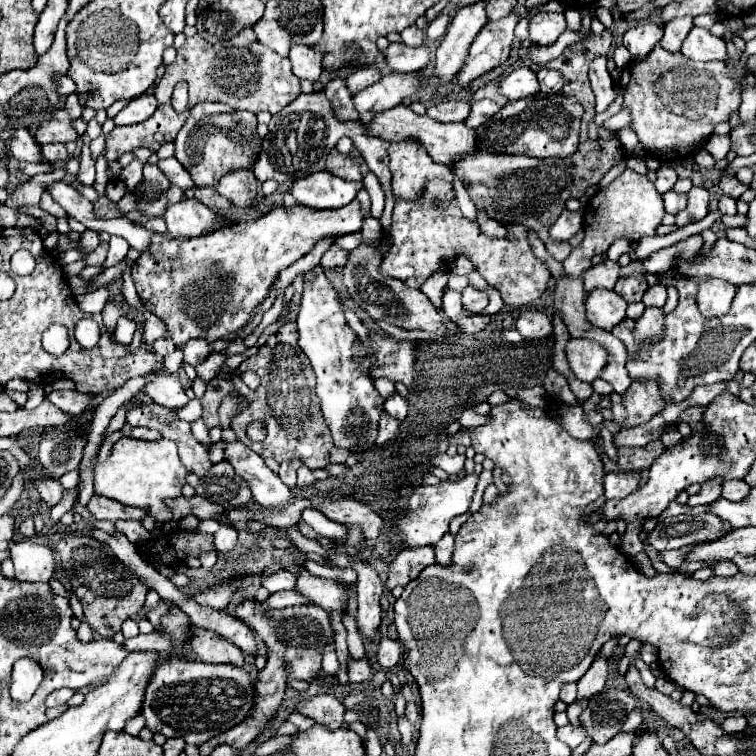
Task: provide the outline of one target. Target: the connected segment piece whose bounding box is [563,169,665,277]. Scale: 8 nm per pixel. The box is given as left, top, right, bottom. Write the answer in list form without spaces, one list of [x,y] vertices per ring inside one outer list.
[[[625,169],[617,179],[613,179],[607,187],[599,189],[585,203],[585,209],[583,209],[585,239],[563,261],[565,273],[579,277],[583,271],[591,267],[591,257],[605,253],[615,239],[639,241],[645,235],[655,235],[655,229],[661,225],[663,215],[665,215],[663,199],[657,193],[655,185],[645,175],[639,175],[633,169]]]

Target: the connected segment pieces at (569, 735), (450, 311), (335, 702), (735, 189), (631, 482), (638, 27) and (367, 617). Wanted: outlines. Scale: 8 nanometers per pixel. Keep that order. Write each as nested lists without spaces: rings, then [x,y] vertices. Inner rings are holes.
[[[571,723],[557,729],[557,739],[563,741],[563,743],[567,743],[571,749],[575,749],[577,745],[581,745],[585,737],[587,737],[587,731],[583,727],[577,727],[577,725],[571,725]]]
[[[448,290],[442,298],[443,313],[454,322],[465,317],[461,302],[461,292]]]
[[[319,693],[313,697],[305,697],[295,705],[295,711],[311,717],[315,723],[325,725],[327,729],[341,729],[343,727],[343,715],[345,715],[345,705],[329,693]]]
[[[721,177],[721,181],[719,181],[719,187],[723,189],[723,193],[725,195],[729,195],[729,197],[733,197],[733,199],[739,199],[749,187],[747,185],[743,185],[739,179],[735,179],[735,177]]]
[[[639,471],[633,473],[607,473],[603,478],[604,496],[607,499],[623,499],[631,495],[639,485]]]
[[[653,19],[635,21],[623,35],[623,45],[629,49],[633,59],[643,59],[663,37],[663,27]]]
[[[349,555],[351,567],[357,573],[357,601],[359,601],[359,609],[357,609],[357,627],[363,633],[363,637],[367,641],[373,641],[377,635],[377,627],[381,623],[381,605],[379,605],[379,597],[383,593],[383,583],[379,579],[379,575],[375,573],[375,569],[367,563],[363,563],[361,559],[357,559],[355,555]]]

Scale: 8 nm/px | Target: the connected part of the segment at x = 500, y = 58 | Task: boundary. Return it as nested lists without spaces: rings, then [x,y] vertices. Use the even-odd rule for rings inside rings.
[[[515,5],[511,15],[505,15],[499,21],[489,21],[483,27],[483,31],[479,31],[469,49],[469,57],[465,59],[465,65],[457,75],[459,87],[467,87],[467,83],[473,81],[475,77],[505,63],[513,43],[513,29],[519,21],[521,15],[517,15],[517,5]]]

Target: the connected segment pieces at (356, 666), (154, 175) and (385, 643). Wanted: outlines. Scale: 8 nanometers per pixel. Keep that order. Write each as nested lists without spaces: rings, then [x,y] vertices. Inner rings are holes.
[[[367,657],[363,659],[349,659],[349,681],[353,685],[357,683],[363,683],[363,681],[369,681],[373,677],[373,667],[369,663]]]
[[[147,163],[143,169],[143,181],[133,191],[141,197],[139,209],[145,211],[149,217],[163,217],[167,205],[165,191],[169,189],[169,185],[169,179],[159,171],[159,167]]]
[[[383,637],[379,641],[379,649],[377,649],[377,661],[383,669],[391,669],[397,665],[397,661],[403,657],[403,649],[401,643],[389,637]]]

